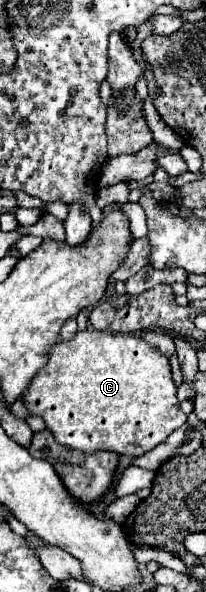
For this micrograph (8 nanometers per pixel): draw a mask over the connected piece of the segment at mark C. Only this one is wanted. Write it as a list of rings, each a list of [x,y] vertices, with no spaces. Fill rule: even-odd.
[[[96,329],[80,331],[72,341],[56,343],[46,367],[36,373],[28,391],[24,393],[24,403],[30,415],[44,419],[58,443],[88,453],[104,449],[118,455],[138,457],[154,449],[160,441],[164,441],[164,437],[186,421],[180,401],[176,399],[176,385],[168,357],[158,353],[158,349],[146,343],[142,337]]]

